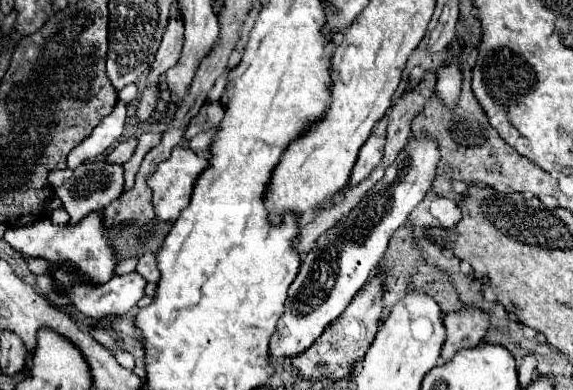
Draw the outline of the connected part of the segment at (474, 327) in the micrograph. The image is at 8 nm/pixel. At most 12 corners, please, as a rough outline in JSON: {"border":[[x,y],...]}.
{"border":[[480,309],[444,317],[442,361],[478,347],[490,317]]}

